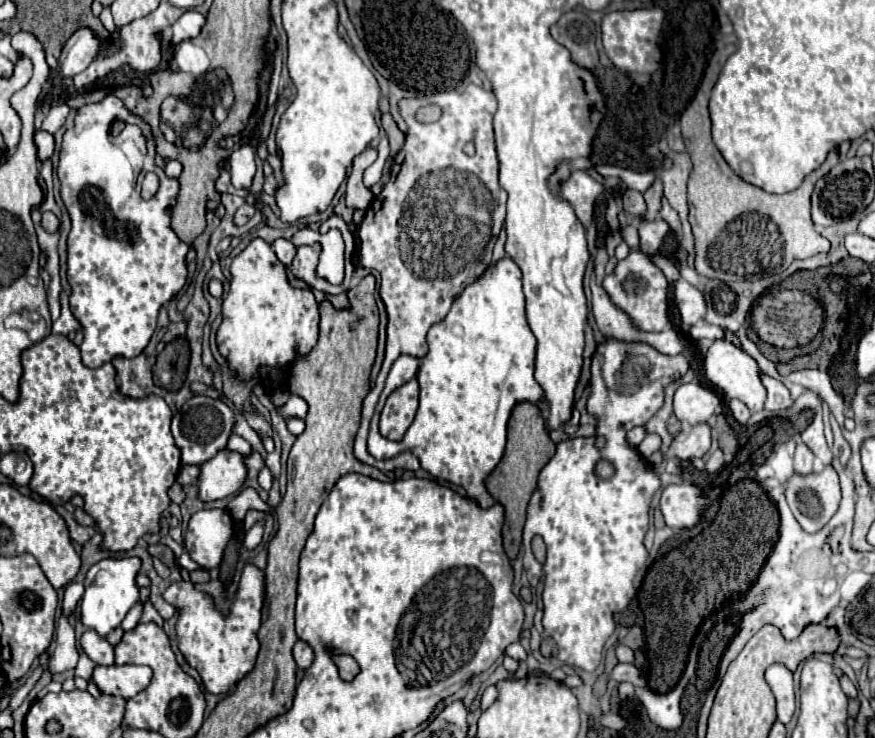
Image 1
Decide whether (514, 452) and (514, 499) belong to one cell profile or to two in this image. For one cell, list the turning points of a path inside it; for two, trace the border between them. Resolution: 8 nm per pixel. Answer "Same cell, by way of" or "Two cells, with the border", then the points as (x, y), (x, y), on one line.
Same cell, by way of (514, 476)

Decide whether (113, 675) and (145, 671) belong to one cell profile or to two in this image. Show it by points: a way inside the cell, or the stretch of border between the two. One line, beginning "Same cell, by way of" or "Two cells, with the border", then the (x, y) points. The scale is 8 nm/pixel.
Same cell, by way of (129, 676)

